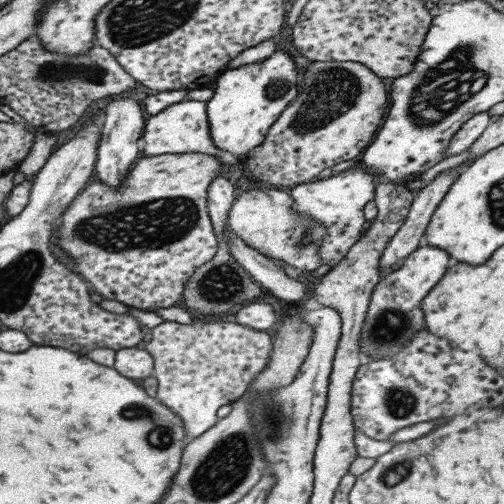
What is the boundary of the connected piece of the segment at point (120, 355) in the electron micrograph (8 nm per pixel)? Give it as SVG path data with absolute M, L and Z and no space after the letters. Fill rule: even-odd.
M137 347L122 348L115 351L113 368L126 378L145 379L153 375L154 359L146 349Z

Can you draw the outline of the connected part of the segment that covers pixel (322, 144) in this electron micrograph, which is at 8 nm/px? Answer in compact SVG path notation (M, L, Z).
M312 61L304 72L302 92L282 111L269 128L264 142L247 152L243 160L243 177L266 182L270 186L293 187L316 180L324 168L358 157L374 138L388 110L388 92L379 76L361 62Z

